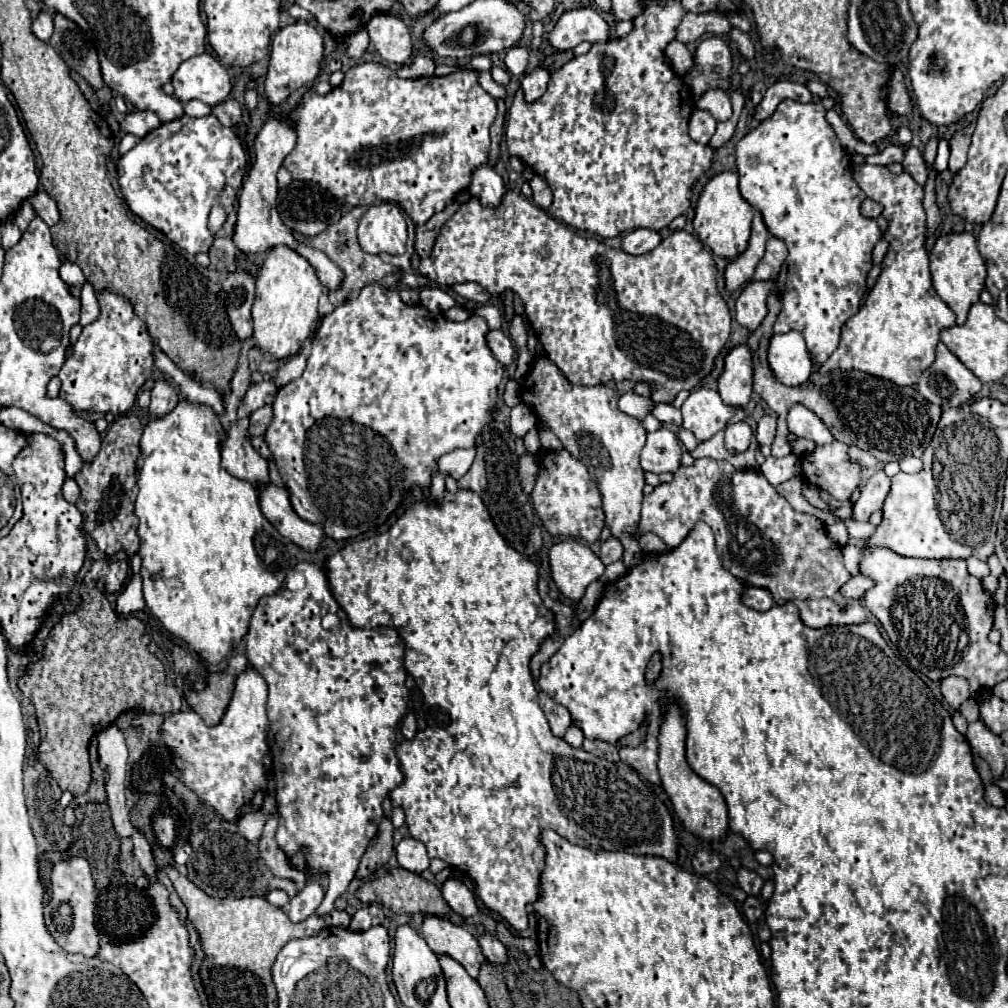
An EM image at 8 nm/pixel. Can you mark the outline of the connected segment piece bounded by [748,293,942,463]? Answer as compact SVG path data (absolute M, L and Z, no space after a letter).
M778 293L768 297L768 315L762 325L750 333L750 351L754 357L754 391L768 403L768 407L778 417L776 439L772 443L772 455L784 457L790 455L790 443L786 439L786 413L792 405L802 403L810 411L814 411L822 423L830 429L836 441L846 445L858 445L864 451L870 451L878 461L900 461L904 457L922 457L924 449L932 441L936 425L942 417L942 409L930 405L914 387L898 387L890 381L882 381L878 377L870 377L866 373L832 373L818 377L810 377L810 385L804 387L786 387L782 385L768 363L768 345L774 335L772 325L782 309L782 301Z

